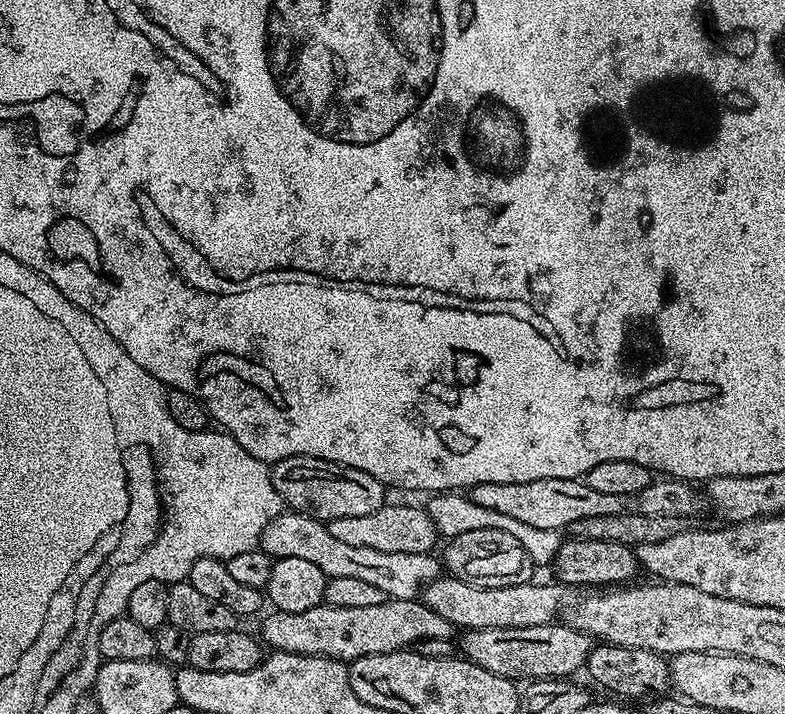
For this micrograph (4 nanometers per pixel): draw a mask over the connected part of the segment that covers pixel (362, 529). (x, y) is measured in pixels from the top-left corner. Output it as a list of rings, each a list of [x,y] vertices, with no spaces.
[[[386,502],[378,510],[370,514],[358,514],[358,518],[334,518],[327,521],[330,535],[338,538],[338,542],[343,542],[346,546],[366,546],[366,550],[386,550],[386,554],[422,554],[431,553],[432,547],[438,541],[438,533],[434,522],[428,517],[427,511],[423,507],[415,508],[412,504],[392,504]]]

